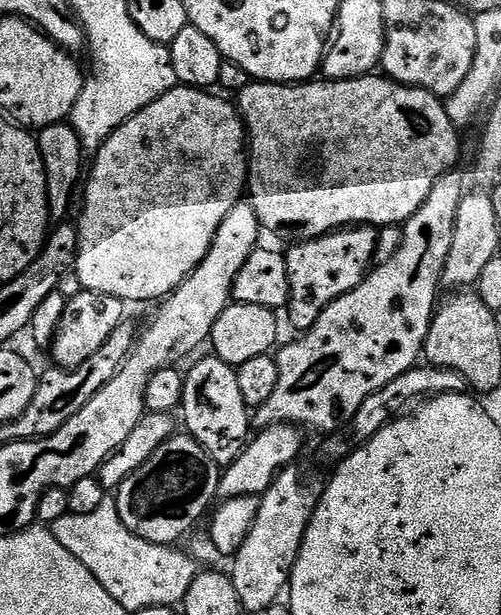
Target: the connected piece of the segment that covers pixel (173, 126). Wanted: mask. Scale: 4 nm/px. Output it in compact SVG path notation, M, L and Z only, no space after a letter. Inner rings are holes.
M176 85L165 96L153 100L141 112L137 112L121 128L117 128L105 140L105 144L94 155L95 163L91 166L91 179L87 182L87 203L83 206L83 215L77 218L79 227L79 255L75 261L74 277L79 277L79 286L85 290L94 290L97 294L112 294L125 304L131 302L152 302L160 300L172 294L178 286L190 276L205 260L205 256L211 250L213 240L221 228L221 224L233 212L233 208L244 197L245 187L249 182L249 142L245 137L245 122L238 109L231 106L223 98L218 98L215 92L197 90L193 86Z

